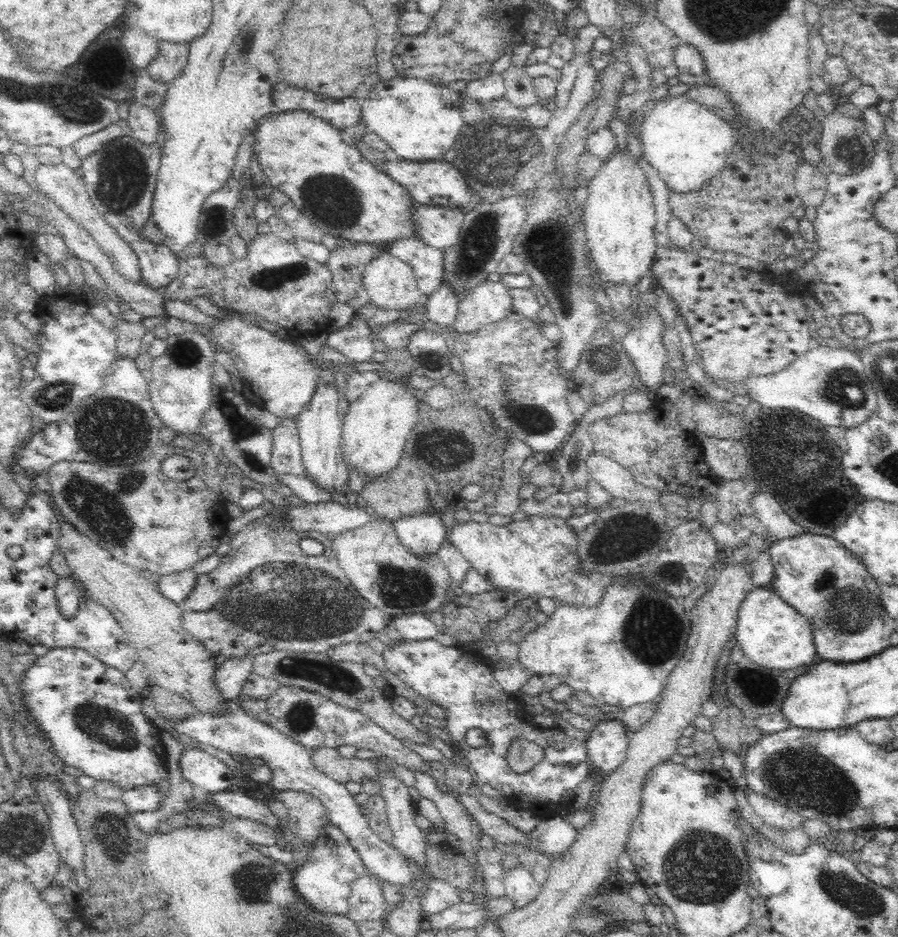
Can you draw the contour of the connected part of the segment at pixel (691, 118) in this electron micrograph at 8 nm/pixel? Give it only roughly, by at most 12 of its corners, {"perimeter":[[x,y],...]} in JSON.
{"perimeter":[[687,94],[642,113],[646,161],[671,192],[702,190],[735,147]]}

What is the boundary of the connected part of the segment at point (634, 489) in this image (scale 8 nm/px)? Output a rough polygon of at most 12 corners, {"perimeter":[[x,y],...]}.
{"perimeter":[[595,451],[590,476],[613,498],[656,502],[658,492]]}

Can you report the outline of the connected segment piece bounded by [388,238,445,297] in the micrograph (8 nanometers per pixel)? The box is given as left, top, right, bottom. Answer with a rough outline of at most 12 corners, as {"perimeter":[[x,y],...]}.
{"perimeter":[[400,238],[388,252],[413,268],[420,291],[440,289],[443,252],[418,238]]}

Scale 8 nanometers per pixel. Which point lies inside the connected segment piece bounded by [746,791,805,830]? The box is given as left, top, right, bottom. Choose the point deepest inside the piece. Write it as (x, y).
(775, 814)

